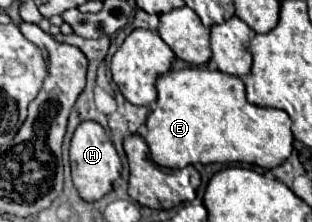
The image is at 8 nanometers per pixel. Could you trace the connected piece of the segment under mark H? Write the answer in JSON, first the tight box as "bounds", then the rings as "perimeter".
{"bounds":[70,121,122,201],"perimeter":[[[82,121],[70,141],[70,167],[72,167],[72,179],[74,185],[84,201],[98,201],[102,195],[106,195],[112,189],[114,179],[120,175],[122,163],[114,149],[114,143],[110,141],[104,127],[96,121]]]}

